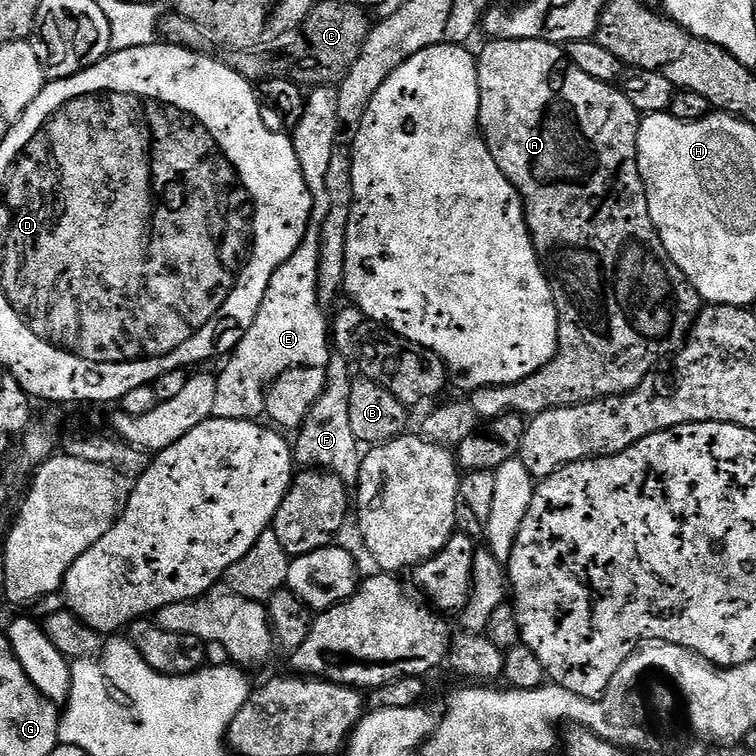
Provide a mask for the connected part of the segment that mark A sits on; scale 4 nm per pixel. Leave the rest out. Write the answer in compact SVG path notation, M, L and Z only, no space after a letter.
M493 40L487 41L481 52L478 52L476 69L478 70L478 90L480 91L480 135L484 137L490 154L494 154L494 162L498 162L498 170L506 174L506 178L514 187L516 193L524 201L524 220L528 224L528 232L532 235L532 245L540 255L540 265L548 273L548 285L552 287L554 306L558 310L558 338L560 348L556 357L542 370L529 376L502 382L496 388L476 388L470 393L470 403L474 414L481 421L487 422L505 416L511 412L525 418L542 414L546 410L565 408L575 404L585 404L591 400L605 400L608 396L624 396L636 389L653 371L652 368L663 356L671 357L684 347L696 322L702 301L694 286L678 270L678 266L668 257L656 233L654 222L650 218L650 206L646 198L644 180L638 170L636 147L638 146L638 130L642 114L630 102L630 98L616 84L598 82L598 78L590 78L583 70L569 65L559 47L541 40Z

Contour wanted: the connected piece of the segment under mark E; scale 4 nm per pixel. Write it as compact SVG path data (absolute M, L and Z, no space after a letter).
M313 87L307 93L298 126L291 133L292 145L298 154L298 166L302 166L302 178L306 178L306 186L312 195L312 220L294 254L290 254L290 258L274 270L274 278L270 278L270 286L266 286L262 306L250 330L223 361L224 369L216 376L212 411L215 419L259 421L268 407L266 393L283 372L291 368L327 369L328 360L334 355L330 347L330 320L328 316L324 317L326 308L318 294L318 258L320 224L326 222L328 213L326 173L330 166L330 154L334 154L336 145L337 118L336 88Z

